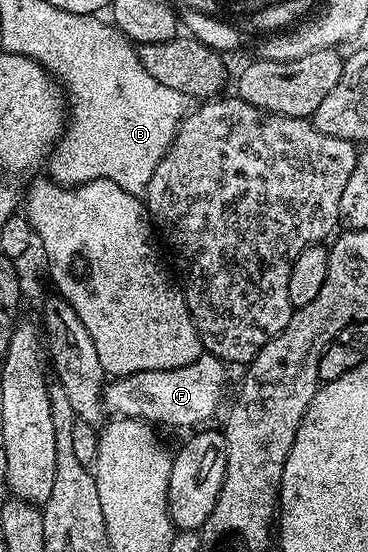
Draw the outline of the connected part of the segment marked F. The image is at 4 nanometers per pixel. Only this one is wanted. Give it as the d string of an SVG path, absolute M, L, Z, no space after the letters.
M203 354L196 358L196 362L192 362L188 366L180 366L176 370L148 370L147 372L137 372L131 376L120 376L111 379L109 383L103 387L102 390L102 410L107 417L110 418L132 418L133 420L145 420L147 424L151 426L159 426L158 424L167 424L170 428L190 428L186 430L194 430L199 426L206 426L210 419L218 412L218 407L222 404L222 395L226 392L226 371L228 371L227 365L216 359L216 357Z

